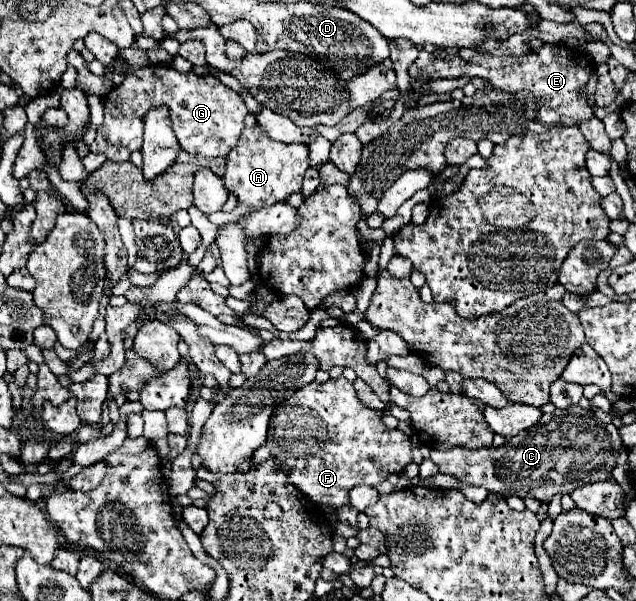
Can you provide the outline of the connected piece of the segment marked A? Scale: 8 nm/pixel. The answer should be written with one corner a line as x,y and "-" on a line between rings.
255,124
253,128
243,128
237,148
229,152
223,182
229,192
235,192
239,196
241,204
249,204
253,210
259,210
285,200
293,192
299,192
303,174
309,166
311,162
307,144
275,142
259,124

